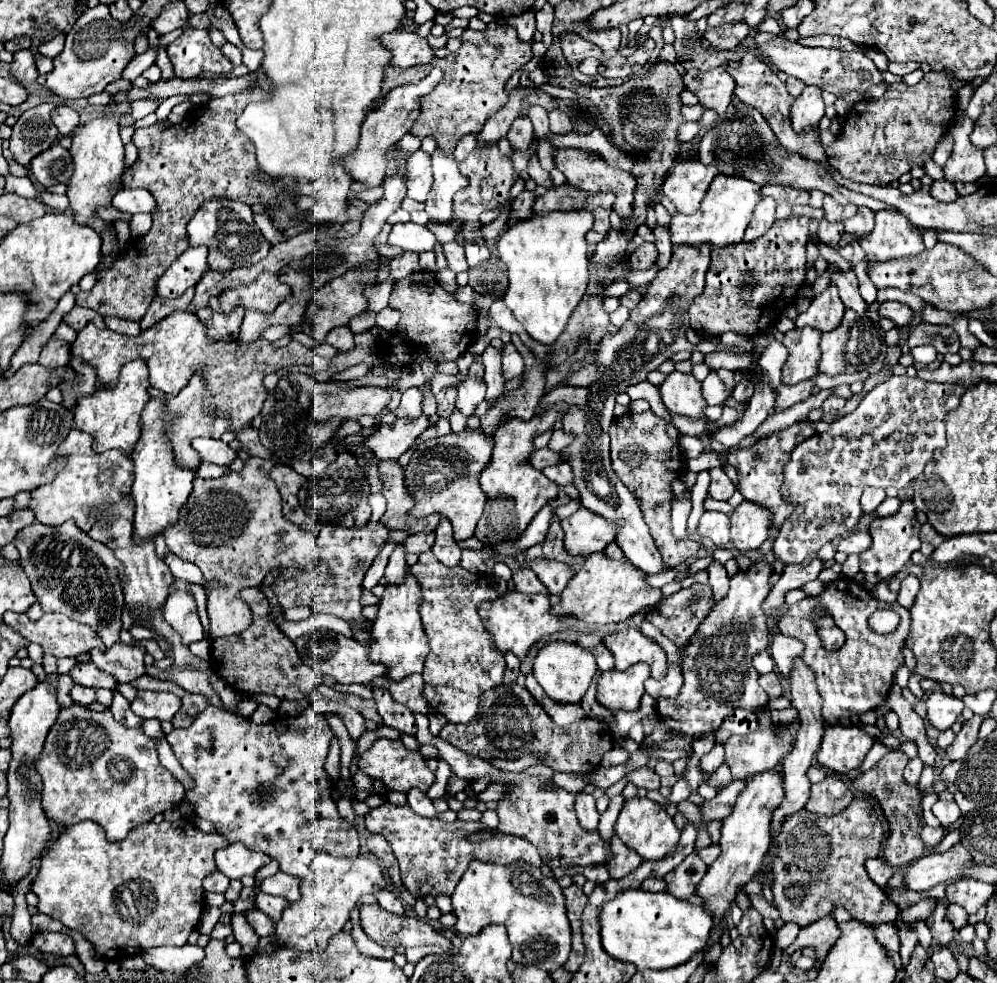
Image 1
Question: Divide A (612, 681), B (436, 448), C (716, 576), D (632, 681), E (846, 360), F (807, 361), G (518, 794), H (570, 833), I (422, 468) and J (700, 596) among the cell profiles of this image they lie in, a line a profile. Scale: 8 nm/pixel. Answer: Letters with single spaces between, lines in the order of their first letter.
A D
B I
C
E
F
G H
J

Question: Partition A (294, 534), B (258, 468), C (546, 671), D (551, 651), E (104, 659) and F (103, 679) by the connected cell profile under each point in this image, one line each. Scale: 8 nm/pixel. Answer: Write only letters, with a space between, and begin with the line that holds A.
A B
C D
E
F

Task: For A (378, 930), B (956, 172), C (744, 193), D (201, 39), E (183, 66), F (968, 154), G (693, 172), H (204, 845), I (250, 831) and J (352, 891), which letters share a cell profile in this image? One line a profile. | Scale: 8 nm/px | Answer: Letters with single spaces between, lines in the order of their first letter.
A
B F
C
D E
G
H
I
J

